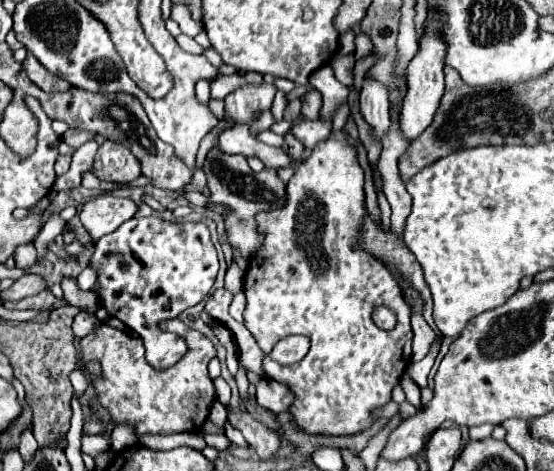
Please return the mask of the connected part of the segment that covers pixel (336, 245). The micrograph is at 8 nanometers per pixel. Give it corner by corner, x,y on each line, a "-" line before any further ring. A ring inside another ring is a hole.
340,131
336,135
330,135
328,141
320,143
320,147
316,147
308,161
304,161
304,165
298,165
292,179
286,183
286,203
284,207
280,209
272,209
272,211
260,211
256,215
256,223
258,223
258,233
264,233
264,241
262,241
262,247
256,251
256,255
250,259
248,263
248,269
244,273
244,295
246,295
246,311
244,311
244,325
246,329
254,335
258,347
262,349
264,353
264,359
262,359
262,369
266,373
268,379
272,381
278,381
282,385
286,385
292,393
294,393
294,401
288,409
288,413
292,415
292,421
296,423
296,427
308,435
332,435
332,437
340,437
340,435
356,435
356,433
362,433
366,429
370,429
376,421
374,417
374,411
384,407
390,399
392,399
392,389
400,383
408,363
410,363
410,357
412,357
412,327
410,327
410,307
404,303
404,297
402,297
402,291
398,289
398,283
388,277
388,269
382,265
382,261
378,261
372,253
368,253
362,243
360,243
360,229
362,229
362,221
364,221
364,215
366,215
366,205
364,205
364,171
360,169
358,165
358,159
356,159
356,151
354,147
346,141
346,133
-
378,305
386,305
390,309
396,311
398,315
398,325
394,331
380,331
374,321
372,321
372,311
374,307
-
288,335
306,335
310,337
312,341
312,347
310,347
310,353
294,363
294,365
278,365
276,361
272,361
270,353
274,349
274,345
288,337

